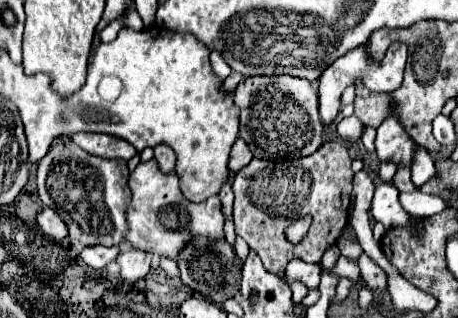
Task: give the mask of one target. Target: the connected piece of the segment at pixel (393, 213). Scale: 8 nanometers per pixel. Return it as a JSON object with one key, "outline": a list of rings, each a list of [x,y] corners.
{"outline":[[[381,183],[375,189],[371,215],[375,221],[383,223],[385,229],[405,229],[411,237],[417,237],[421,233],[421,217],[413,217],[401,207],[399,191],[393,183]]]}

